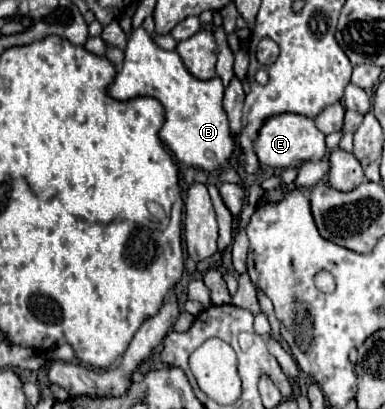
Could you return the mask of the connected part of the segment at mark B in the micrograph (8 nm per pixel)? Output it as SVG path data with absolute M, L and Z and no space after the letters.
M143 27L135 29L125 49L125 63L117 73L109 95L125 101L139 95L153 95L165 109L165 123L159 129L159 139L189 167L199 167L207 173L217 173L231 157L237 155L237 143L229 129L223 109L223 83L219 77L201 81L193 77L175 51L165 51L155 45L153 35Z

